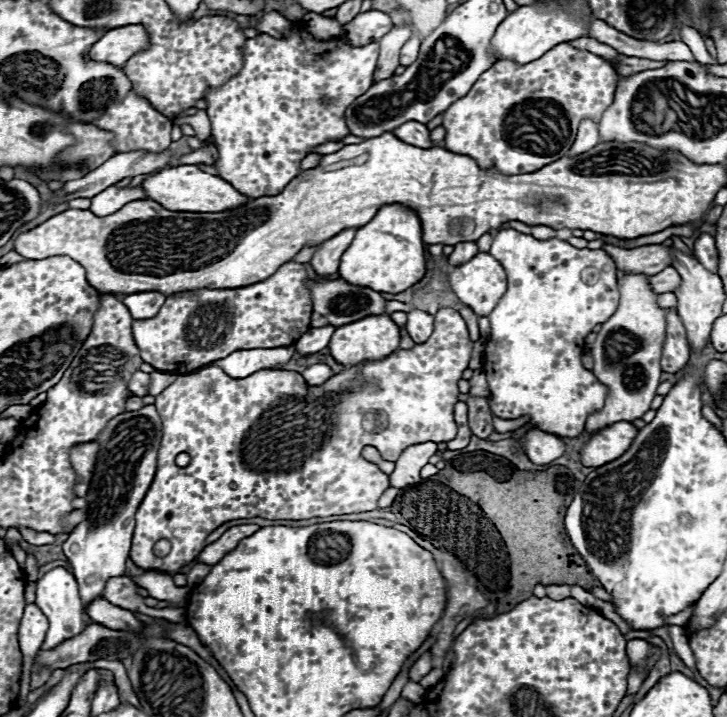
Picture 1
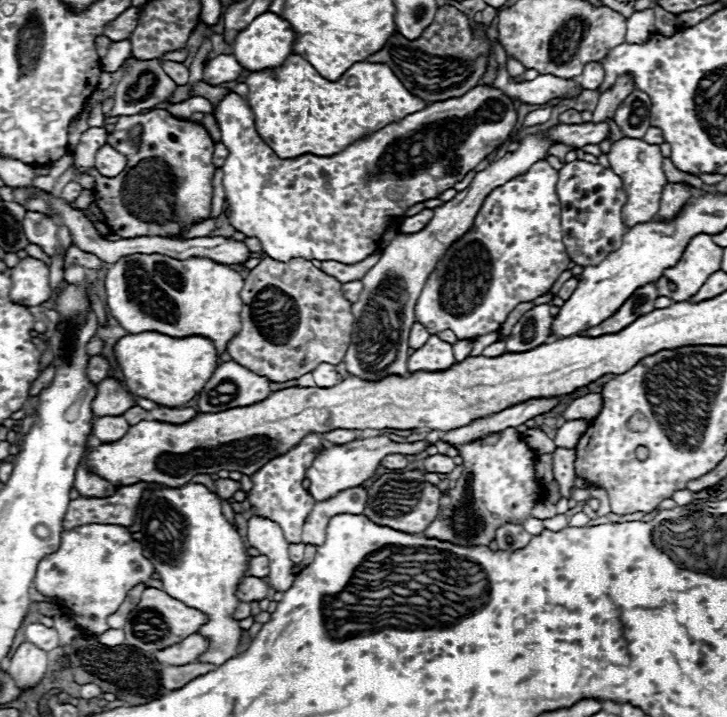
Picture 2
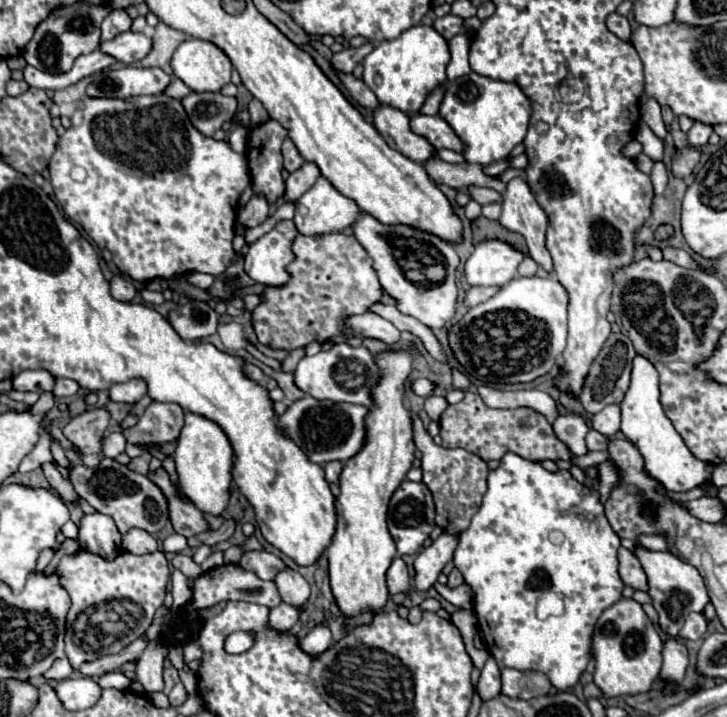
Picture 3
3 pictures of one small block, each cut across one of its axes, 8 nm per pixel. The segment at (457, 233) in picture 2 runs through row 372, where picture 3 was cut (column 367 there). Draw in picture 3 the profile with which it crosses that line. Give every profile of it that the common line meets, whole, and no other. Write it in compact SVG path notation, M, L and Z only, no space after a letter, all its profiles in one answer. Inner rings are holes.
M346 342L336 344L328 350L322 350L314 356L304 356L296 370L294 370L294 384L304 392L318 400L332 400L332 402L350 402L372 408L370 390L378 382L380 372L374 364L372 352L364 346L350 346Z

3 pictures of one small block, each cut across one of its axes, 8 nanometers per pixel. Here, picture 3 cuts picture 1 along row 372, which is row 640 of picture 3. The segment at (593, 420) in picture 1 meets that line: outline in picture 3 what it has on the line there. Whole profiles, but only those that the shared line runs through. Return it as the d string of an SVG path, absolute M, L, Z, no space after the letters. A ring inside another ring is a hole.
M620 598L602 612L594 630L594 660L594 684L602 688L604 696L612 698L650 692L662 666L662 640L656 626L642 610L642 604L632 598Z

